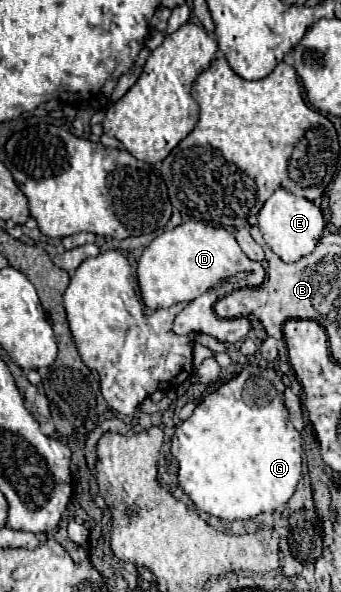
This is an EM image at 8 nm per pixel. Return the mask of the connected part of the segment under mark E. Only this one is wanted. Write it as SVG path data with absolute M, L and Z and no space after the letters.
M278 188L262 206L262 210L258 214L258 228L264 236L264 242L284 262L296 262L316 248L316 244L322 236L322 230L324 230L324 216L322 216L320 208L314 206L314 202L310 202L306 198L298 198L292 192Z

